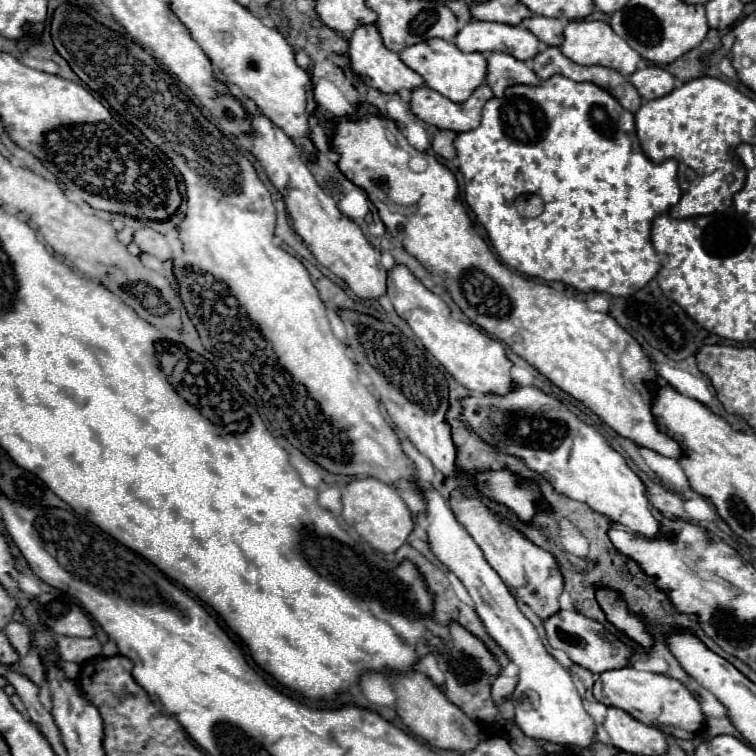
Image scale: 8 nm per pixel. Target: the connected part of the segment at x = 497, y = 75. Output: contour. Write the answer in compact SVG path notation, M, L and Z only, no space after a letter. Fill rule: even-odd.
M493 52L487 56L487 86L493 90L495 96L503 96L505 88L511 84L527 84L539 86L541 80L535 76L527 62L513 58L511 54Z

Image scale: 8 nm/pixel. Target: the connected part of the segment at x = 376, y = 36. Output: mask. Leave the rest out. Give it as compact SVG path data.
M373 24L359 26L353 32L353 38L349 42L349 60L351 60L351 68L355 70L355 74L359 74L361 80L367 86L377 88L377 90L387 92L387 94L395 94L401 88L415 90L415 88L421 88L425 84L423 78L417 72L413 72L409 66L403 64L403 60L399 58L399 54L395 54L395 52L391 52L391 50L385 48L379 30Z

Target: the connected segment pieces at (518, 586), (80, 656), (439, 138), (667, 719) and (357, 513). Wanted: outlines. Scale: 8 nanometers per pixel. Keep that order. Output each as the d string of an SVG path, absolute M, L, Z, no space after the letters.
M455 488L449 494L449 506L459 524L465 526L469 536L483 550L483 556L489 562L489 566L501 576L501 580L511 588L511 592L515 592L517 602L529 606L541 620L549 618L559 610L563 576L557 568L555 558L547 550L535 546L529 538L515 530L501 514L491 512L479 498L467 498L459 488Z
M55 638L55 652L59 658L75 664L83 664L89 658L101 656L101 642L97 638Z
M439 130L433 138L433 150L443 158L453 160L455 158L455 146L453 146L455 136L457 134L453 130Z
M629 666L607 670L599 674L599 679L593 686L593 694L597 701L605 702L605 706L621 708L627 714L631 714L635 720L647 726L655 726L661 732L675 738L691 738L691 734L695 734L705 722L699 702L679 680L663 676L663 674L653 674L647 670L635 670Z
M355 478L343 488L343 512L341 518L361 536L365 538L375 550L381 550L385 554L395 552L401 544L405 544L407 536L413 532L413 516L403 502L403 498L397 494L397 490L377 478Z

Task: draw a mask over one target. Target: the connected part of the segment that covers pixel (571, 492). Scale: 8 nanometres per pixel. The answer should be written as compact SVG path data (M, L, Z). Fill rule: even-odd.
M513 382L513 390L503 396L495 396L491 392L489 394L469 394L467 398L461 398L459 402L463 406L459 420L467 422L473 434L477 434L485 442L491 442L499 450L521 458L527 464L527 468L535 470L547 482L551 482L559 494L585 502L595 512L605 514L607 518L623 524L631 532L639 532L645 536L657 536L659 518L657 518L657 512L649 510L647 490L645 490L643 482L639 480L639 476L625 464L623 456L607 444L607 440L599 434L599 430L581 422L565 404L561 404L559 400L555 400L553 396L545 394L543 390L539 390L535 386L521 386L517 382Z

